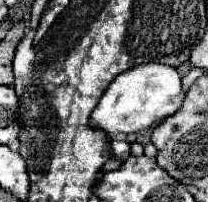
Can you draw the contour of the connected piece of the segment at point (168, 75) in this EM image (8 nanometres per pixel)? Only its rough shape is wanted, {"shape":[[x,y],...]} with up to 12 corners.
{"shape":[[164,64],[116,76],[90,128],[140,132],[178,112],[180,74]]}

